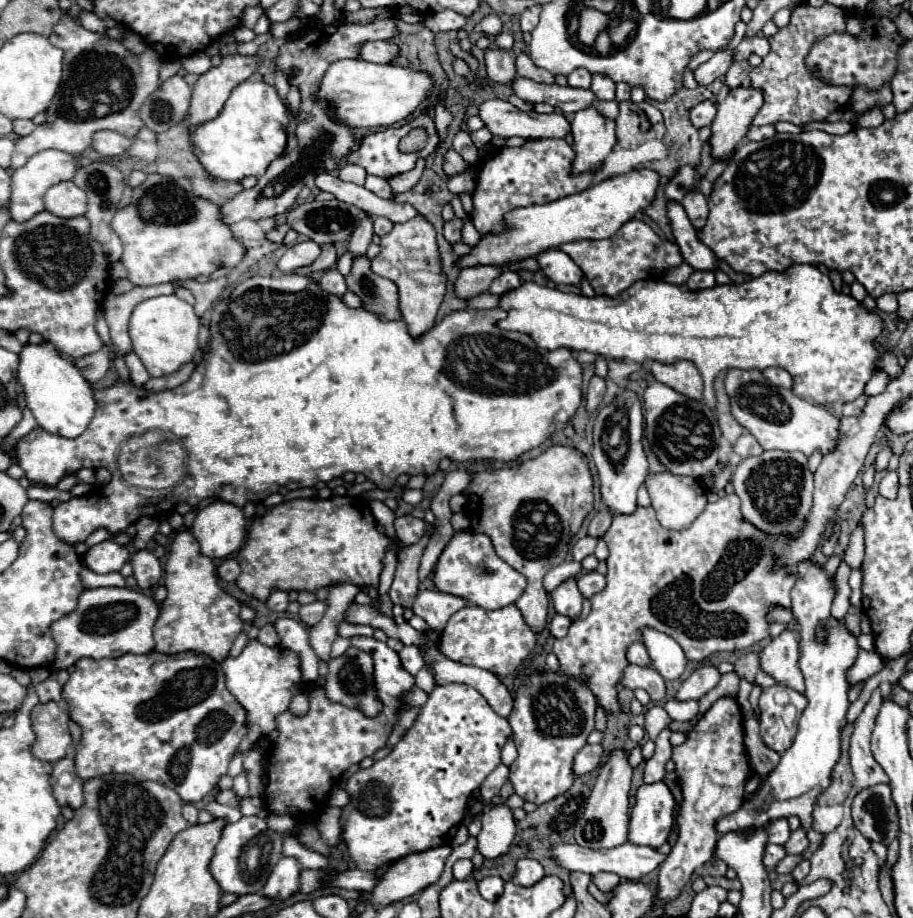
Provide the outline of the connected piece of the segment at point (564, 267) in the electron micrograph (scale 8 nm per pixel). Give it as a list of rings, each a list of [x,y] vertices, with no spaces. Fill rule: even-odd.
[[[552,248],[552,250],[540,252],[536,260],[538,260],[540,270],[556,284],[578,284],[582,278],[582,270],[562,250]]]

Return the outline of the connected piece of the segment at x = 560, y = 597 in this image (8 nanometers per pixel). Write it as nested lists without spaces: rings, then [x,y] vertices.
[[[568,578],[564,580],[558,588],[554,588],[550,592],[550,598],[552,598],[552,604],[556,608],[558,614],[564,614],[564,616],[570,616],[574,620],[574,616],[580,614],[582,610],[582,594],[578,590],[578,584],[576,584],[576,578]]]

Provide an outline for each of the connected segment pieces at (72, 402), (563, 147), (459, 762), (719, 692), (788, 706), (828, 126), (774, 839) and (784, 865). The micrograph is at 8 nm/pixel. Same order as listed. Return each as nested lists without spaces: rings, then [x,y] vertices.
[[[42,340],[40,344],[26,344],[22,352],[18,354],[18,382],[24,388],[26,406],[32,410],[36,422],[40,428],[52,434],[60,434],[66,438],[80,436],[92,416],[96,402],[92,398],[92,386],[86,382],[86,378],[78,372],[78,368],[66,360],[58,348],[50,340]]]
[[[528,140],[520,148],[496,150],[490,160],[482,162],[476,178],[476,190],[472,194],[474,212],[470,216],[476,230],[480,234],[502,232],[506,212],[522,206],[546,204],[586,190],[594,174],[584,172],[582,176],[570,176],[572,160],[574,152],[566,140]]]
[[[466,684],[436,686],[430,692],[428,702],[422,706],[414,726],[404,734],[396,748],[370,768],[352,774],[346,784],[350,802],[344,806],[340,822],[342,838],[356,866],[372,872],[380,864],[390,864],[402,856],[450,844],[466,816],[472,792],[500,764],[500,750],[510,734],[508,720],[498,716],[476,688]]]
[[[726,672],[722,674],[720,682],[700,698],[700,714],[704,714],[718,698],[722,696],[736,696],[738,692],[738,682],[740,682],[740,676],[736,672]]]
[[[770,686],[764,688],[760,694],[760,734],[768,748],[780,752],[786,752],[794,738],[798,728],[798,718],[804,712],[808,700],[804,694],[786,688],[786,686]]]
[[[837,121],[837,122],[810,122],[802,126],[804,131],[822,130],[832,135],[844,135],[853,129],[850,122]]]
[[[774,820],[768,828],[766,828],[766,832],[768,832],[768,842],[772,842],[772,844],[786,844],[786,840],[788,840],[788,836],[790,836],[790,828],[788,828],[788,820]]]
[[[786,856],[784,860],[778,862],[776,872],[778,872],[778,874],[788,874],[788,872],[792,872],[794,866],[796,866],[800,860],[802,860],[802,856]]]

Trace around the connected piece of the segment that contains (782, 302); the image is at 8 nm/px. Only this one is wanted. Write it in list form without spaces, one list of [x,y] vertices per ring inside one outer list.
[[[798,264],[798,266],[792,266],[788,268],[786,272],[766,272],[758,278],[752,278],[752,280],[746,280],[742,284],[728,284],[728,286],[714,286],[714,288],[708,288],[708,290],[688,290],[688,288],[682,288],[682,286],[676,286],[676,284],[670,284],[670,282],[664,282],[664,280],[638,280],[634,282],[630,288],[626,288],[624,292],[620,292],[618,296],[606,296],[606,294],[596,294],[592,298],[588,296],[582,296],[582,294],[572,294],[572,292],[560,292],[558,288],[548,288],[548,286],[538,286],[536,282],[522,282],[522,286],[518,286],[516,290],[510,290],[506,294],[500,296],[500,304],[498,304],[500,310],[508,312],[506,318],[498,320],[498,326],[502,330],[514,330],[514,332],[522,332],[522,334],[528,334],[540,348],[546,348],[546,350],[556,350],[556,348],[568,348],[568,350],[586,350],[586,352],[592,352],[592,354],[598,354],[598,356],[604,356],[608,360],[628,360],[628,362],[638,362],[638,364],[644,364],[648,360],[654,360],[654,362],[662,362],[662,364],[676,364],[680,360],[688,360],[688,362],[694,362],[696,368],[700,370],[702,378],[704,378],[704,400],[706,404],[714,410],[714,390],[712,390],[712,384],[714,384],[714,376],[720,372],[720,370],[728,370],[728,368],[744,368],[744,370],[752,370],[752,368],[758,368],[758,370],[766,370],[768,366],[780,366],[784,370],[788,370],[794,378],[794,388],[796,388],[796,396],[802,396],[806,400],[812,400],[816,404],[834,404],[834,402],[850,402],[854,398],[858,398],[862,392],[864,392],[864,386],[866,382],[870,380],[872,372],[874,372],[874,364],[876,364],[876,338],[882,330],[882,320],[864,310],[862,304],[858,300],[854,300],[852,296],[846,296],[846,294],[836,294],[834,288],[832,288],[832,282],[826,274],[822,274],[816,266],[808,266],[808,264]]]

